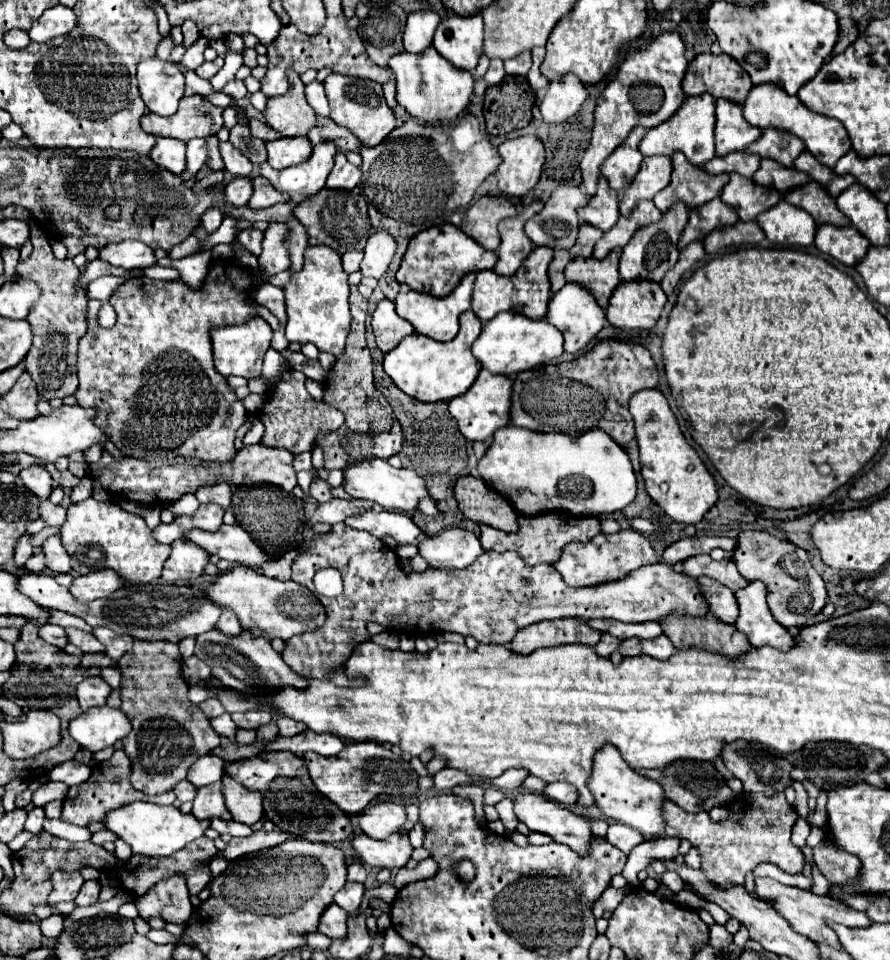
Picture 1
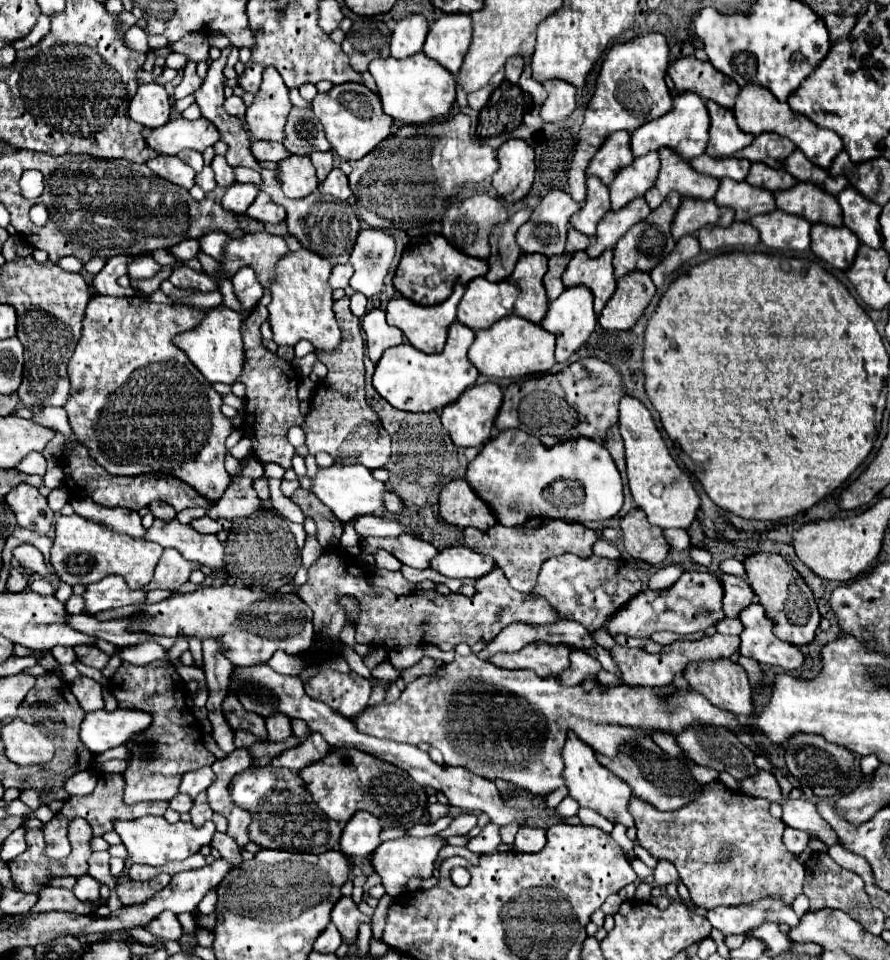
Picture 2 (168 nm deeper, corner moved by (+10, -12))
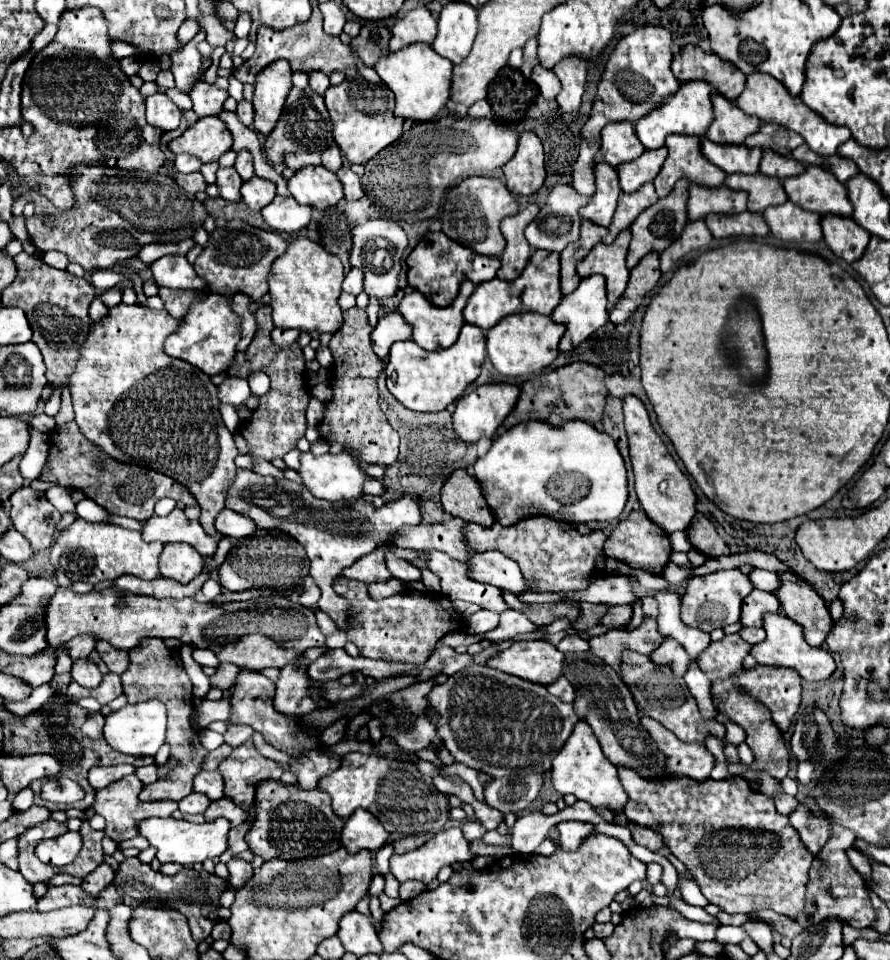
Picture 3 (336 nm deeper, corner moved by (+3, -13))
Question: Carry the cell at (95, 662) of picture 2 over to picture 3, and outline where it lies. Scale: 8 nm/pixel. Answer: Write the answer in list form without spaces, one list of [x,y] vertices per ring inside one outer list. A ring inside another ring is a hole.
[[[101,640],[101,642],[97,642],[97,652],[101,654],[103,662],[109,666],[111,672],[123,674],[127,670],[127,666],[129,666],[129,654],[125,650],[117,650],[111,644],[107,644],[105,640]]]

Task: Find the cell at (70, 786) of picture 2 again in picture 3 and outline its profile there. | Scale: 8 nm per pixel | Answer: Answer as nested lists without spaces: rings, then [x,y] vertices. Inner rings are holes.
[[[113,764],[113,766],[93,766],[89,770],[89,784],[95,790],[101,790],[109,786],[111,782],[121,780],[123,776],[129,776],[135,772],[135,766],[131,764]]]

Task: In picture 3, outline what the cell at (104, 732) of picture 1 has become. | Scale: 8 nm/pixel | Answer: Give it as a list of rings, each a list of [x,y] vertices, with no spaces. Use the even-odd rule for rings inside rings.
[[[149,700],[141,704],[127,704],[117,712],[109,712],[105,716],[105,740],[109,746],[117,748],[123,754],[131,756],[155,756],[161,744],[165,742],[165,726],[167,726],[167,714],[165,704],[159,700]]]

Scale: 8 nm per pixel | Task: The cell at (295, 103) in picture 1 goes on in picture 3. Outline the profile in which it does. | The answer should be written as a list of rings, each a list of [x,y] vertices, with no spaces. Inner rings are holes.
[[[275,60],[257,74],[253,96],[255,106],[253,128],[257,132],[267,136],[273,130],[273,124],[277,124],[279,120],[281,108],[291,88],[293,88],[291,66],[287,60]]]

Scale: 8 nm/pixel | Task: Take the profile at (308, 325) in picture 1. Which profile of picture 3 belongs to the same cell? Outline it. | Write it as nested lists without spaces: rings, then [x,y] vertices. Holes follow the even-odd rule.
[[[299,236],[285,254],[279,256],[269,272],[269,294],[273,296],[273,322],[277,328],[299,328],[303,332],[337,332],[343,324],[343,314],[337,304],[345,272],[339,256],[321,248],[321,244]]]

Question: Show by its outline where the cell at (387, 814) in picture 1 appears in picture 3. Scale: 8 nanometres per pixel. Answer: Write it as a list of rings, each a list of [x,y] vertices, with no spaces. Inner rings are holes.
[[[357,808],[341,830],[341,844],[349,854],[355,854],[359,850],[379,850],[387,844],[387,838],[387,830],[365,808]]]

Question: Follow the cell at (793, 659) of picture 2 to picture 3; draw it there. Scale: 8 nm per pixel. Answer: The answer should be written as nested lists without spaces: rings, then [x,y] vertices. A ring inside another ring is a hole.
[[[767,614],[765,616],[765,632],[767,638],[765,642],[753,646],[751,656],[757,660],[757,664],[767,664],[767,666],[783,666],[783,668],[793,668],[801,674],[801,678],[805,678],[807,682],[821,682],[827,680],[835,670],[837,664],[833,660],[833,656],[823,650],[823,648],[813,648],[805,642],[803,638],[803,628],[801,624],[793,622],[791,618],[783,616],[783,614]]]

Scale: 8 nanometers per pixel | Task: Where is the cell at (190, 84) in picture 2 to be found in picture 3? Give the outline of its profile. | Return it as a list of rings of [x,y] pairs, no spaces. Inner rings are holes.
[[[197,84],[197,88],[193,88],[193,94],[189,94],[193,100],[193,110],[197,114],[197,118],[205,118],[205,116],[217,116],[223,108],[223,102],[229,98],[227,90],[219,90],[213,84]]]

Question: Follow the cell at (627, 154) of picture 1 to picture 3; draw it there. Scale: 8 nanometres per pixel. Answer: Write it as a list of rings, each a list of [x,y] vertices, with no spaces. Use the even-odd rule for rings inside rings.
[[[613,122],[607,124],[601,132],[603,144],[595,156],[595,162],[607,162],[619,166],[621,162],[635,160],[645,152],[643,144],[639,142],[633,124],[629,122]]]

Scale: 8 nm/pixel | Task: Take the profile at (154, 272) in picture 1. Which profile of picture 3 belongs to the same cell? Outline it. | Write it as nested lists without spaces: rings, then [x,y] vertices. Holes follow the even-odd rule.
[[[229,220],[225,226],[217,226],[203,248],[203,252],[195,260],[195,270],[203,280],[209,282],[209,290],[221,296],[231,298],[237,292],[247,294],[253,300],[259,300],[269,292],[267,274],[271,272],[271,264],[279,258],[287,248],[287,242],[271,230],[261,230],[245,220]]]

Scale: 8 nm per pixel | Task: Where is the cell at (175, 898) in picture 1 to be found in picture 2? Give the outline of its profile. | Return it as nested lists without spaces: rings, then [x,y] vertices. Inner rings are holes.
[[[161,873],[158,877],[146,881],[146,883],[134,883],[130,877],[118,877],[116,893],[122,903],[138,903],[138,901],[148,901],[157,892],[164,889],[171,881],[171,876]]]

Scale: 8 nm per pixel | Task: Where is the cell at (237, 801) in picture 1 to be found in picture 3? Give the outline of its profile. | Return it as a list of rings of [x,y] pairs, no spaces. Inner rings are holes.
[[[251,740],[233,748],[229,758],[219,764],[219,772],[225,780],[225,796],[233,798],[235,804],[249,810],[255,798],[255,788],[263,780],[279,780],[283,774],[281,766],[267,760],[257,752]]]

